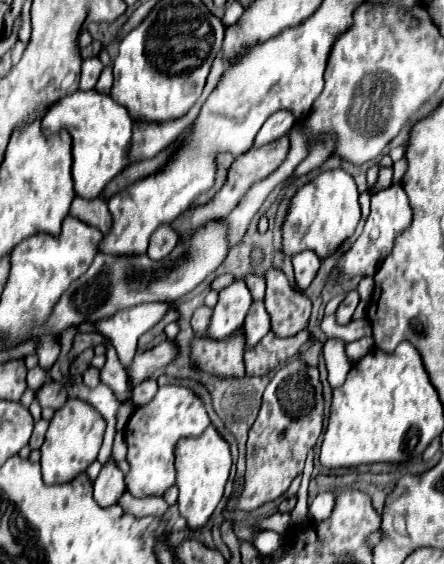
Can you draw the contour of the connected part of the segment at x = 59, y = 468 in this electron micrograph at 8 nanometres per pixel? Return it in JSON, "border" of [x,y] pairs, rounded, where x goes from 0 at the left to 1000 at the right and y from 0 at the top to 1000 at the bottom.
{"border":[[[153,706],[149,716],[131,723],[122,741],[113,745],[104,780],[90,794],[99,858],[144,858],[144,855],[158,855],[180,837],[189,837],[198,823],[221,809],[221,798],[230,791],[234,759],[239,759],[239,748],[212,720],[203,720],[198,713],[180,706]]]}

